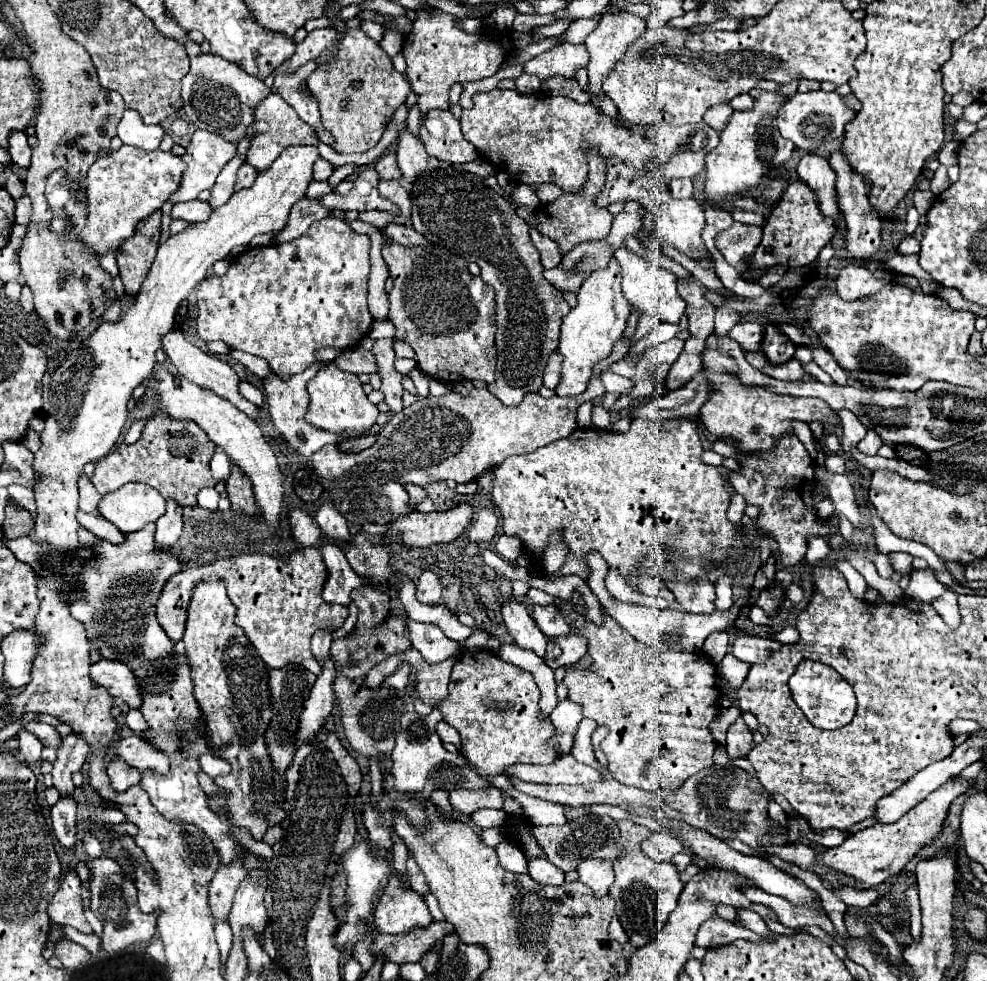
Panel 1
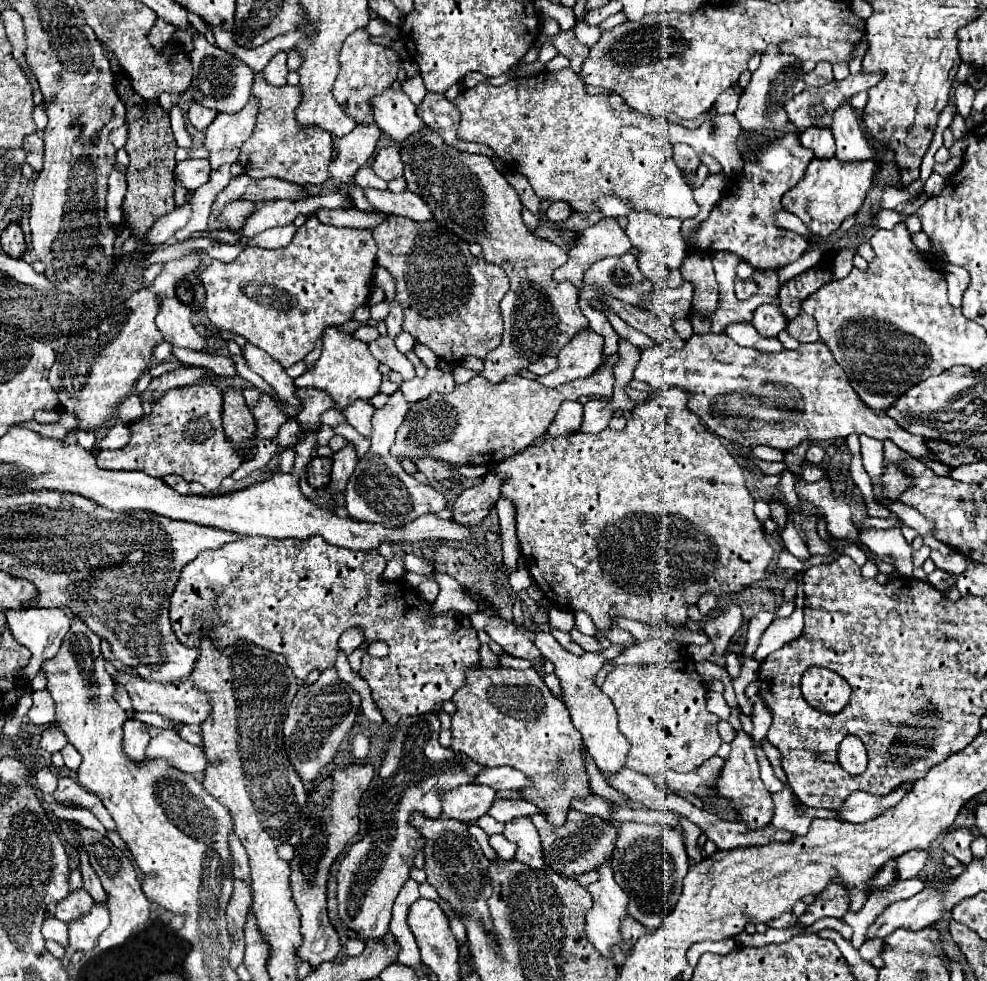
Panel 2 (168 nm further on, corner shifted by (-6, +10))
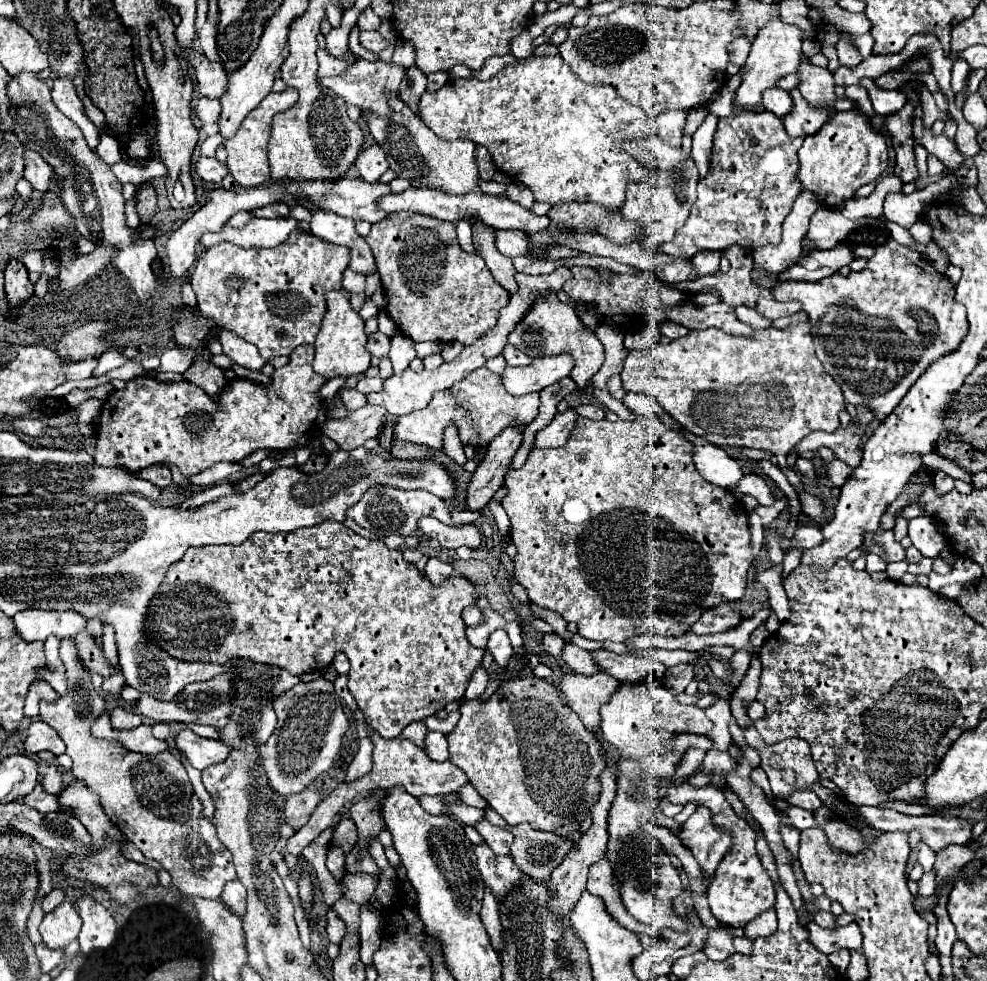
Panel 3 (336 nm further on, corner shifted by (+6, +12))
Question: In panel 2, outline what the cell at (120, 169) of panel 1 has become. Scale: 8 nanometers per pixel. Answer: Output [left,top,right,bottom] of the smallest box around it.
[175,160,211,190]

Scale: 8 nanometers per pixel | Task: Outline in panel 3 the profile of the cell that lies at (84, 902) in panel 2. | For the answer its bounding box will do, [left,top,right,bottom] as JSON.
[39,900,81,948]

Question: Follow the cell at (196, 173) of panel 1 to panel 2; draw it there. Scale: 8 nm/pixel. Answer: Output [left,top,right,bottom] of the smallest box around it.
[205,94,259,170]

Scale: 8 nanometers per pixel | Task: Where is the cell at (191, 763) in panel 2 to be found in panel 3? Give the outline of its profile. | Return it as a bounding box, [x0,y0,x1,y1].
[173,730,231,770]

